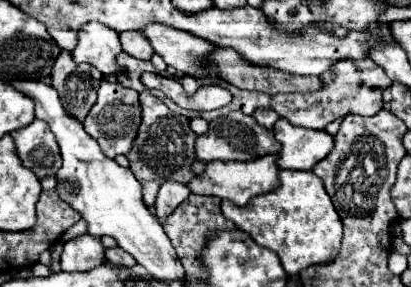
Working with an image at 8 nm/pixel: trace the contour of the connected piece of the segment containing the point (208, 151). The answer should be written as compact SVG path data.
M231 111L229 115L217 117L213 121L209 121L209 129L205 135L199 135L195 139L195 159L197 161L249 161L255 157L263 157L263 155L277 155L279 153L279 145L273 137L273 131L257 125L257 121L253 121L251 115L245 115L241 111Z

